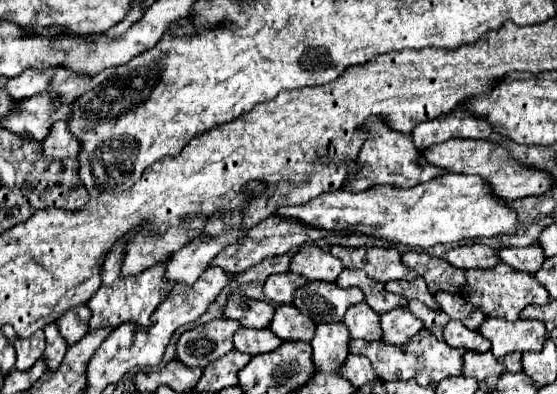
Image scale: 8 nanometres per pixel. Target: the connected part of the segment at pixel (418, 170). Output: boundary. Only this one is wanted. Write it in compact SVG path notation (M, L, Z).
M369 120L369 124L365 124L365 132L367 132L367 140L363 142L359 158L357 158L359 170L353 178L349 178L349 182L343 186L343 190L363 192L375 184L413 188L421 182L433 180L443 174L441 168L433 168L431 164L425 164L425 160L421 160L421 152L413 146L413 140L409 134L387 128L387 124L383 120Z

